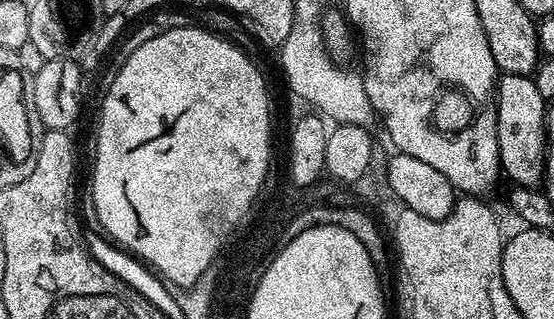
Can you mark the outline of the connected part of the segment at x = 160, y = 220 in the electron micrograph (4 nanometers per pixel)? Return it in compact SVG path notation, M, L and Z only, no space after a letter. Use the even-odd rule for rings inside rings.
M192 24L183 28L173 28L160 32L157 36L153 36L153 40L148 40L146 44L141 44L141 48L137 48L137 52L133 52L133 56L129 56L129 60L125 60L123 65L114 71L115 79L111 82L111 87L107 90L107 95L103 98L103 111L99 114L99 139L95 142L95 171L91 174L91 202L95 205L95 214L99 217L99 222L104 226L106 237L114 240L123 250L130 252L135 258L142 260L152 271L158 272L166 281L181 286L191 286L210 266L210 260L216 255L217 251L223 246L223 242L227 240L230 234L236 233L235 225L242 222L248 217L255 199L268 181L267 169L271 166L271 98L267 95L267 82L263 79L263 74L234 46L231 42L226 42L223 38L218 38L218 33L202 30L198 24Z

